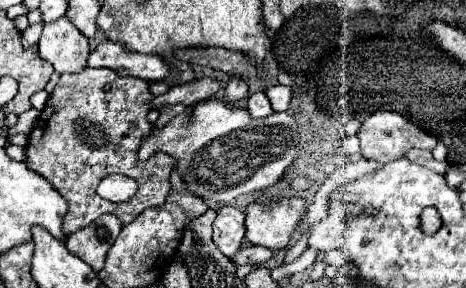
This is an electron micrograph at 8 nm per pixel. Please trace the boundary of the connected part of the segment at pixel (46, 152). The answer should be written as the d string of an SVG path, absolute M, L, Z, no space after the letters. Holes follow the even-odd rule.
M85 68L79 74L61 74L61 80L57 82L55 90L49 94L49 100L35 124L35 128L29 134L29 144L25 146L25 164L41 174L47 182L53 184L53 188L67 200L69 214L65 216L65 234L73 234L87 224L91 224L95 218L99 218L105 212L115 214L123 224L129 224L135 216L139 216L145 208L161 206L169 194L169 176L173 172L175 160L165 154L157 154L149 158L145 164L137 164L137 144L141 144L141 136L153 128L153 124L147 122L147 112L151 110L153 94L149 92L149 82L133 76L117 76L117 72L109 68ZM111 84L111 90L105 92L103 86ZM109 174L123 174L133 178L139 184L137 194L127 202L107 202L97 194L99 182Z

